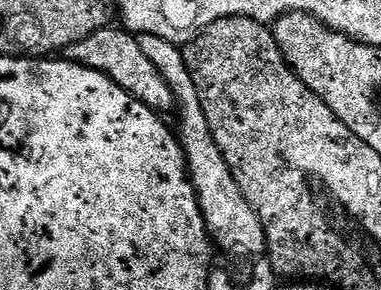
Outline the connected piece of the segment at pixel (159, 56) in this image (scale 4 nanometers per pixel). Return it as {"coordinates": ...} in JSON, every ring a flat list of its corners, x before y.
{"coordinates":[[151,35,138,36,138,44,140,50,148,57,148,61,152,61,152,65,156,65,156,69,160,69,164,81,168,81,168,89,172,89,174,94,176,116,178,115,179,121,182,122,179,127,176,127,176,134,179,143,182,144,182,152,186,155,186,168,190,170,190,180,198,191,200,209,206,227,210,230,211,240,221,254,223,251,224,254,235,255,238,259,251,258,250,260,253,260,258,257,253,257,253,255,263,254,266,251,266,230,262,228,260,217,252,209,252,205,248,205,244,193,240,193,240,185,236,185,234,171,228,165,228,161,224,161,224,153,220,153,220,149,212,137,208,117,204,117,204,105,200,105,200,93,196,93,196,84,192,82,192,73,188,73,188,65,182,56,182,47,172,41,164,41,164,37,152,37]]}

